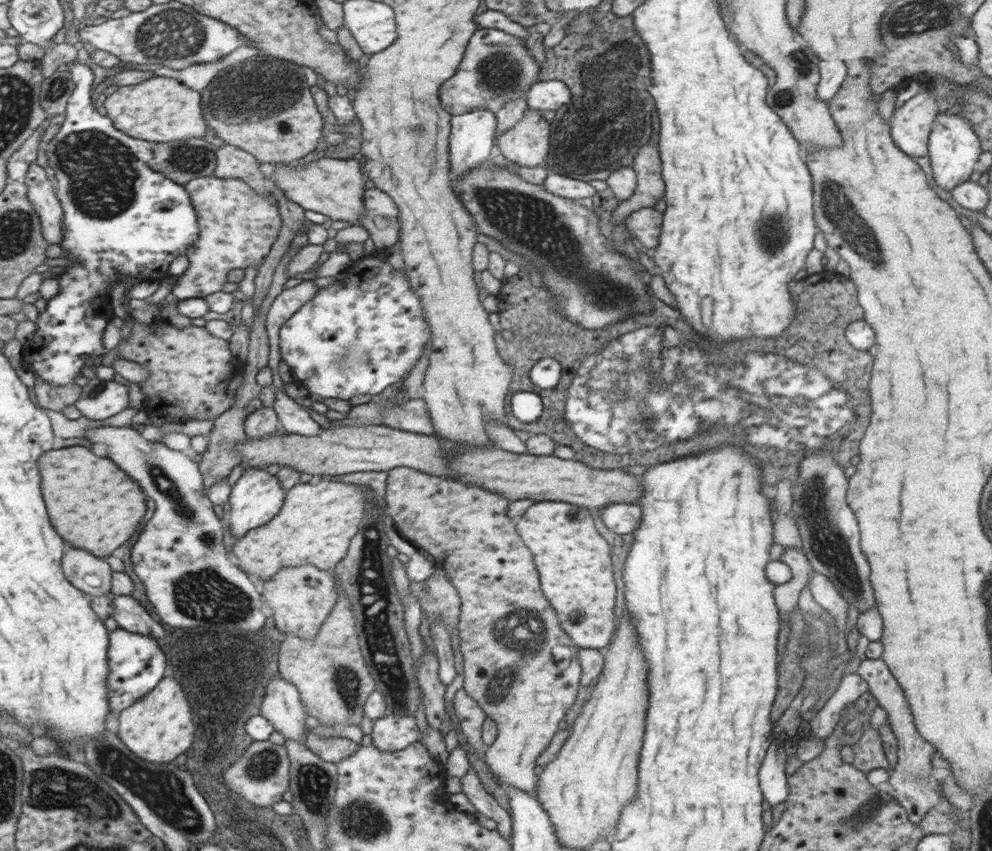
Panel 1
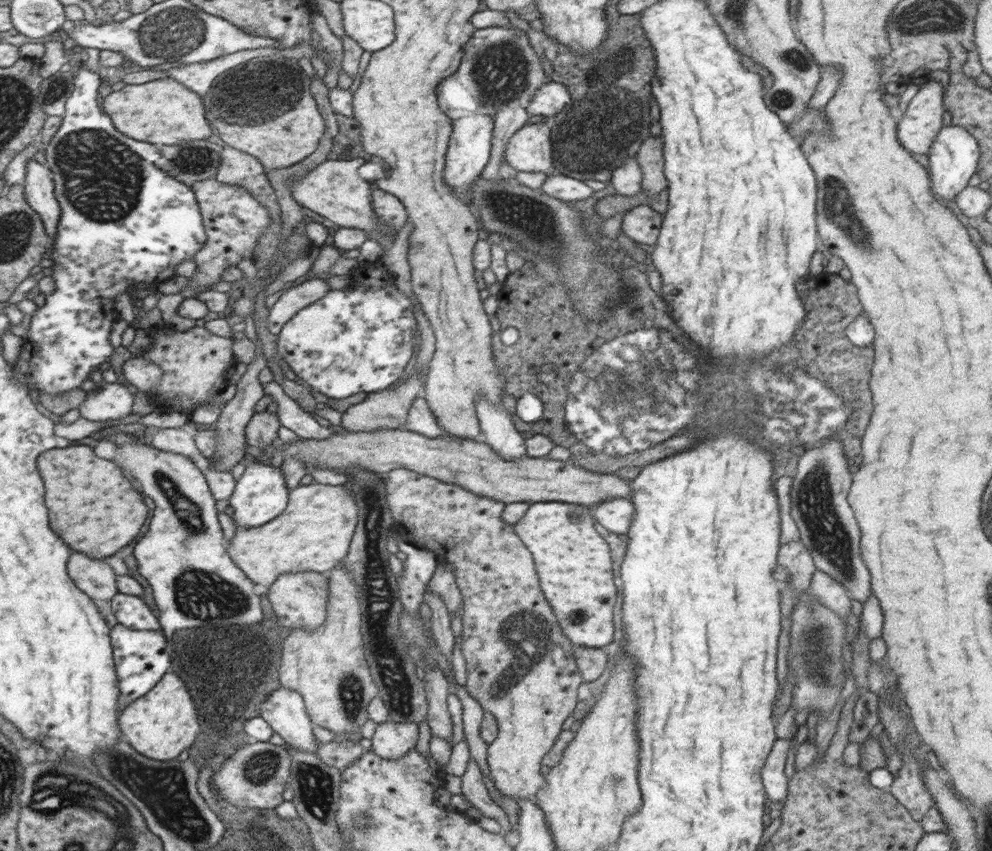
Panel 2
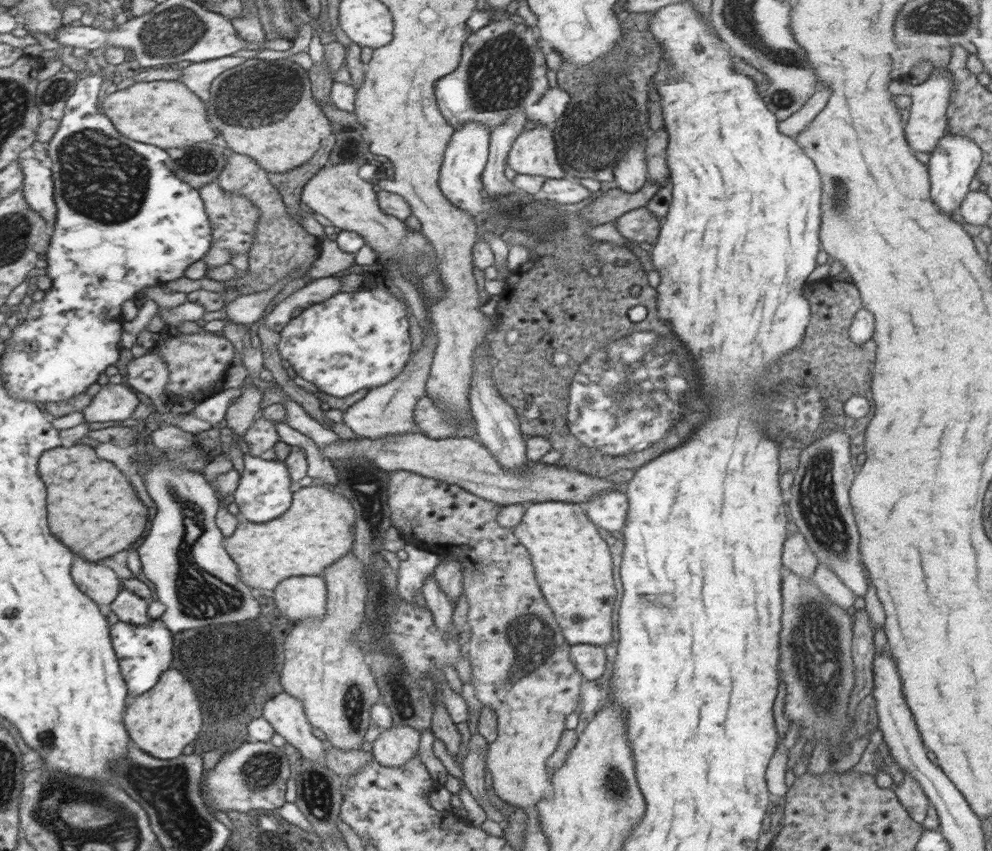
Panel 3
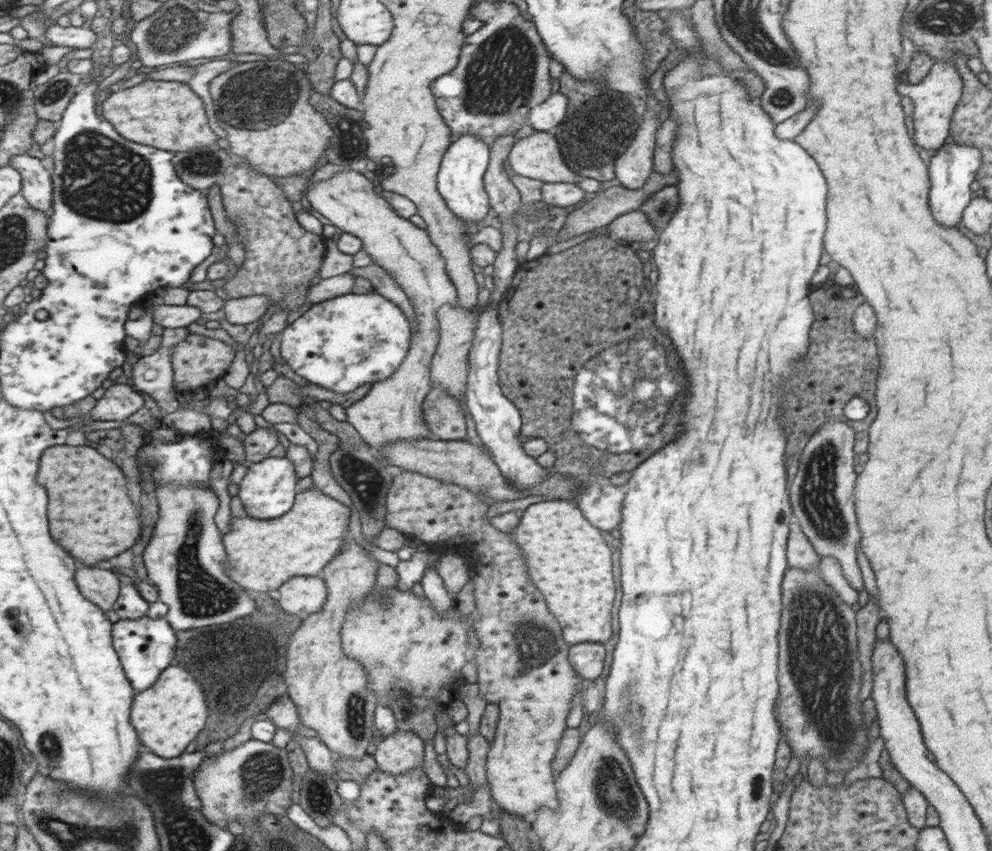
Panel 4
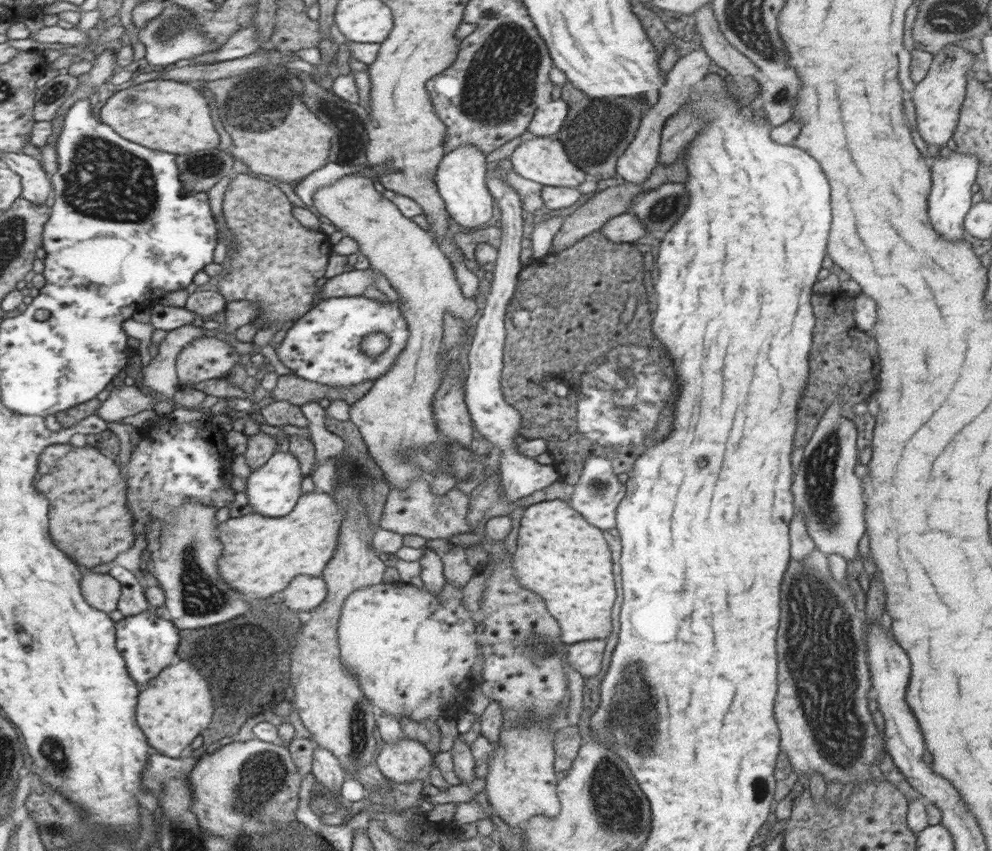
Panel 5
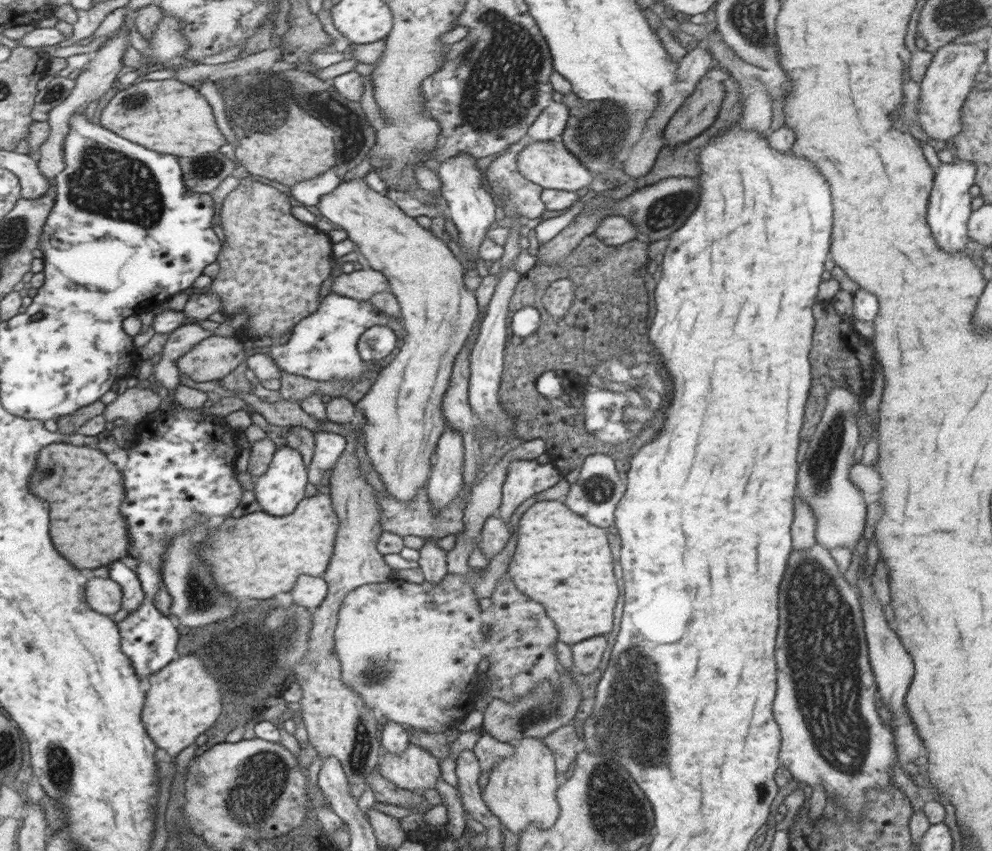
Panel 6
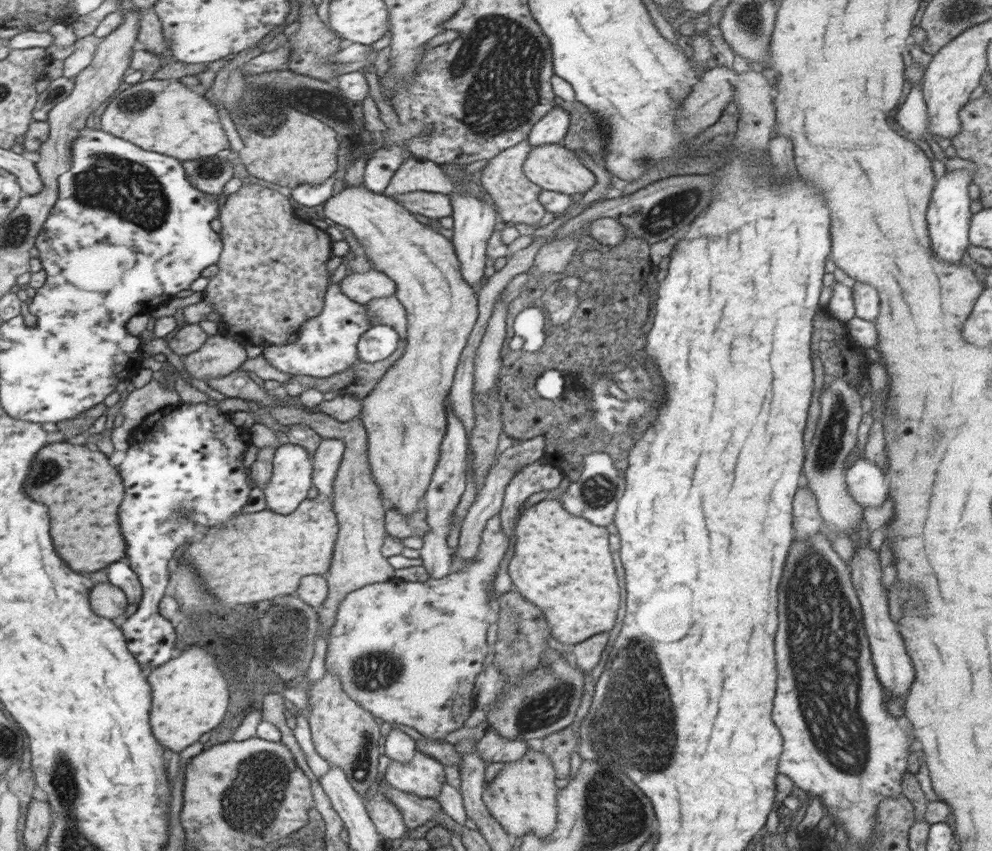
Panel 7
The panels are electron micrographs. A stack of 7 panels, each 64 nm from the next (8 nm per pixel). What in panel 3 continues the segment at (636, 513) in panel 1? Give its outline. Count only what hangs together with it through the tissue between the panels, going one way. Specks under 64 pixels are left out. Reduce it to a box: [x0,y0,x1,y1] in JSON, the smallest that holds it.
[584,490,628,532]

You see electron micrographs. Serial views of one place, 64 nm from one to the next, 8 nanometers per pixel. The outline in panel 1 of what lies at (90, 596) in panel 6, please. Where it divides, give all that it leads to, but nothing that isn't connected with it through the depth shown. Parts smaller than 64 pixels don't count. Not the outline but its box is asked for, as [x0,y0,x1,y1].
[62,548,113,596]

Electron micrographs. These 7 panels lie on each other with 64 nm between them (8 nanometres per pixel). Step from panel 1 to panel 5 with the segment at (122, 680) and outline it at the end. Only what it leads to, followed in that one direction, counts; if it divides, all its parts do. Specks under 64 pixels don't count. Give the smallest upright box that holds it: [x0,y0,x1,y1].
[116,608,180,688]

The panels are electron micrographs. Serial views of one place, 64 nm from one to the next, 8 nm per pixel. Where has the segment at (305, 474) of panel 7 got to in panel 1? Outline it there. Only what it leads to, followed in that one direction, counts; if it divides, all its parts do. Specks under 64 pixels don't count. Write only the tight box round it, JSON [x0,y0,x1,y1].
[227,468,286,538]

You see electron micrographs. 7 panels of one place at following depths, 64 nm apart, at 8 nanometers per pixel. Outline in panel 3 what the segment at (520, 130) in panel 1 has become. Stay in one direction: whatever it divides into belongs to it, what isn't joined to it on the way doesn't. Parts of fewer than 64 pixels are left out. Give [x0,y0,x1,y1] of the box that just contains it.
[507,126,567,178]

